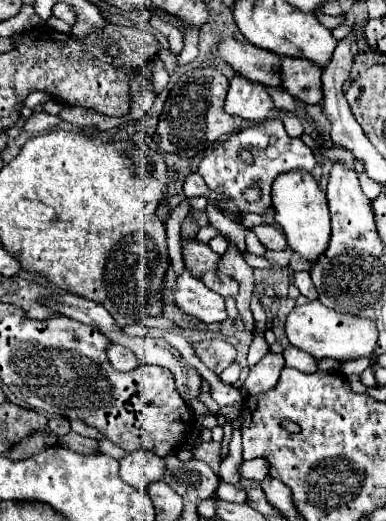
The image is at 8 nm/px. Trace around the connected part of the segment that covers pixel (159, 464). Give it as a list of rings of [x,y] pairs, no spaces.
[[[150,449],[132,451],[120,459],[120,477],[140,491],[146,491],[152,481],[160,481],[164,477],[164,471],[164,457],[158,457]]]

